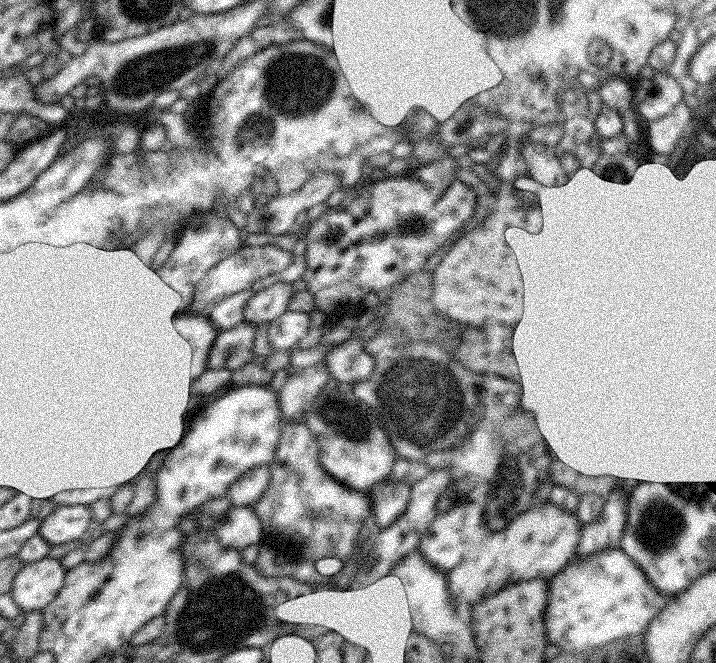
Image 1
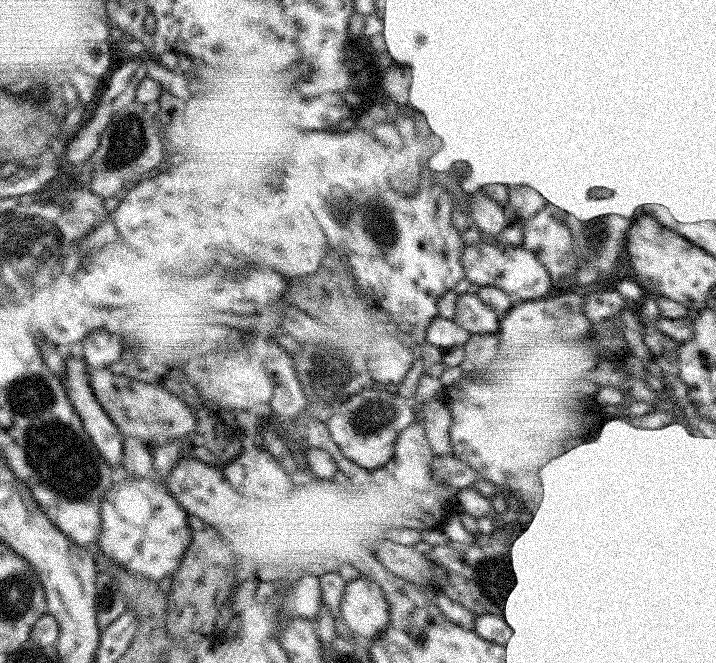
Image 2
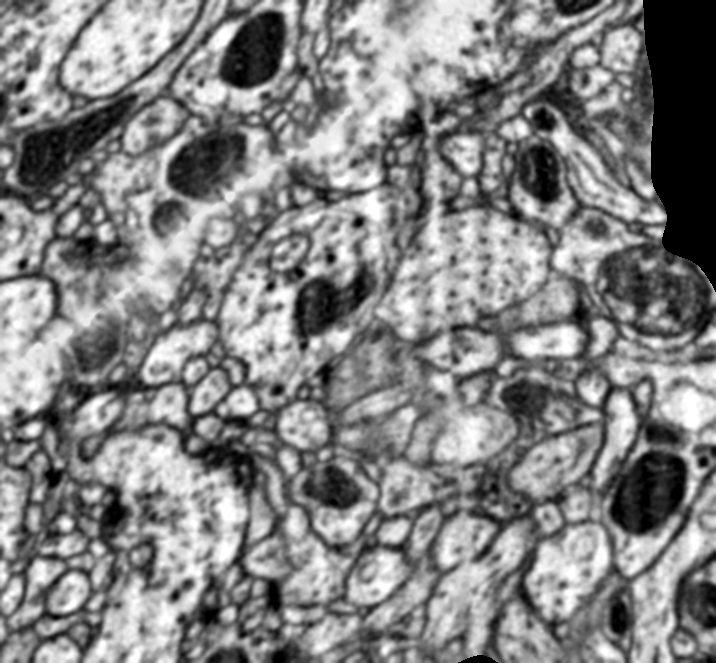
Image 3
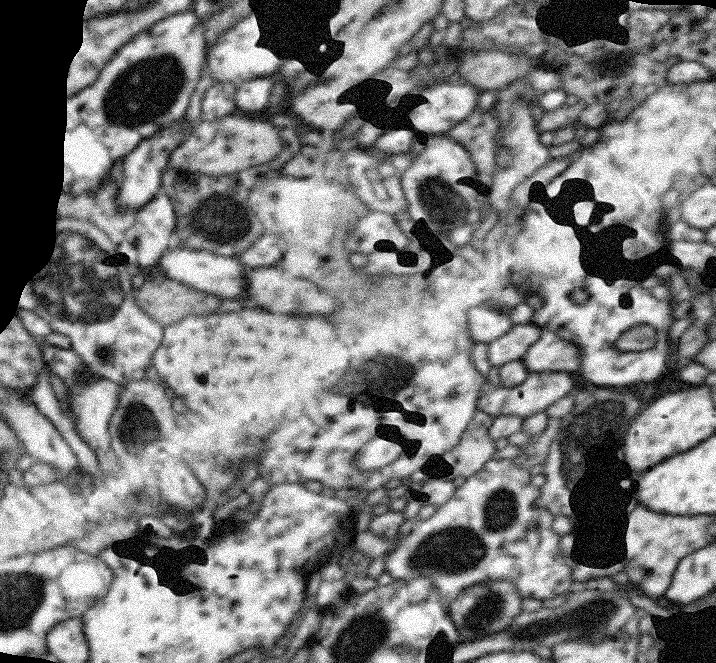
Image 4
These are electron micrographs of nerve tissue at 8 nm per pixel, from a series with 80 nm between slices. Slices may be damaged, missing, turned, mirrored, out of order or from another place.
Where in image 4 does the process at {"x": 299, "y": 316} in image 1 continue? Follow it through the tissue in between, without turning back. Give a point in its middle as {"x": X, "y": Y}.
{"x": 485, "y": 325}

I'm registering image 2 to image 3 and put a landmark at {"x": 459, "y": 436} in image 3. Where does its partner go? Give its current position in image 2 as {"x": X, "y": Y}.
{"x": 254, "y": 377}

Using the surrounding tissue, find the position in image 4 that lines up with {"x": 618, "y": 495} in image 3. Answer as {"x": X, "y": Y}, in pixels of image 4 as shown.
{"x": 176, "y": 96}

